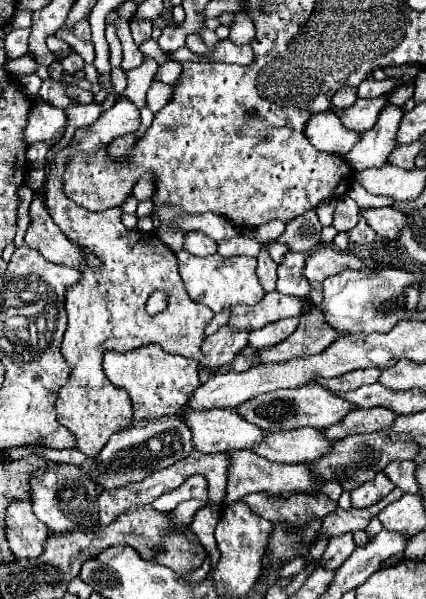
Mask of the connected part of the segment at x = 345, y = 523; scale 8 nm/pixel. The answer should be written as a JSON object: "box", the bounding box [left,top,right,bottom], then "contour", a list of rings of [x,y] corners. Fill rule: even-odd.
{"box":[314,488,404,541],"contour":[[[395,488],[384,501],[368,507],[368,509],[336,509],[332,511],[324,521],[322,521],[322,527],[320,531],[316,533],[314,541],[318,539],[320,533],[324,533],[326,537],[336,537],[336,535],[344,535],[344,533],[356,533],[356,531],[362,531],[366,529],[366,525],[370,523],[372,517],[376,517],[386,505],[390,505],[392,501],[400,499],[404,492],[398,488]]]}

